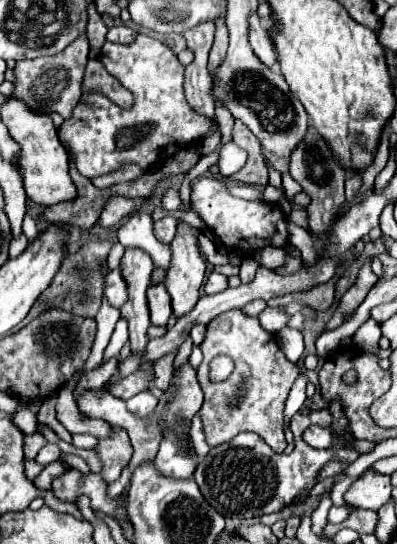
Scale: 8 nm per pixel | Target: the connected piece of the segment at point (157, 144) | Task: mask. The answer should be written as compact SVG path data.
M139 34L131 44L105 42L101 48L99 60L105 64L109 74L119 78L119 82L129 92L133 92L135 106L131 110L123 110L105 96L81 98L81 102L75 106L73 114L69 118L65 118L65 122L59 126L59 140L69 150L73 164L81 176L97 178L97 176L117 170L125 162L135 162L141 168L149 168L153 164L153 152L159 152L161 158L173 156L187 144L205 138L207 132L211 130L211 120L201 114L195 114L195 110L191 110L191 106L187 106L187 100L183 94L183 64L177 60L177 56L171 52L171 48L165 46L161 40Z

